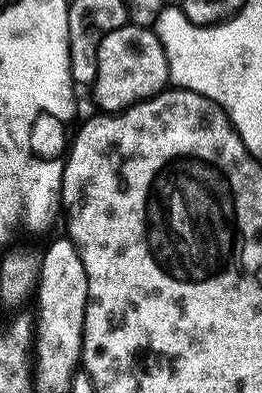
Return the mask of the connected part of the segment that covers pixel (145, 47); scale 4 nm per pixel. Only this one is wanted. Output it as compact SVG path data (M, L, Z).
M128 22L100 42L92 91L103 113L123 112L128 106L165 92L169 84L168 58L153 28Z

